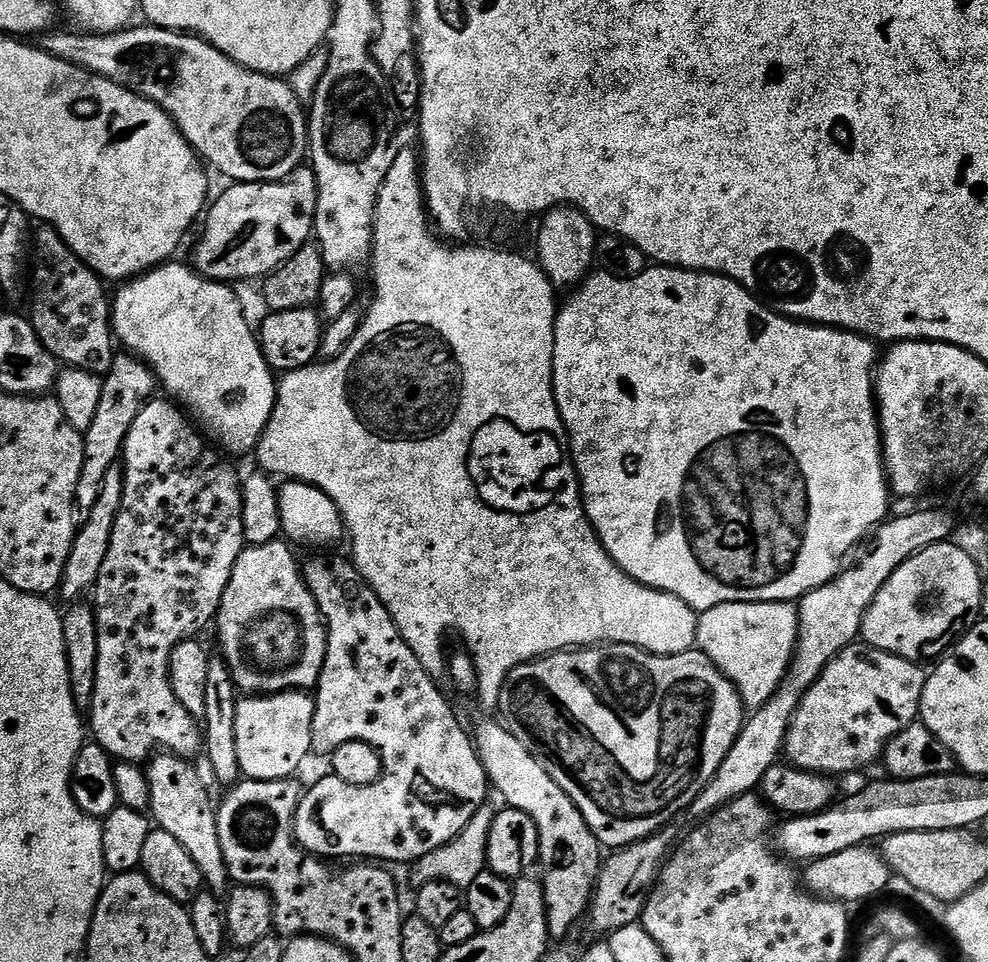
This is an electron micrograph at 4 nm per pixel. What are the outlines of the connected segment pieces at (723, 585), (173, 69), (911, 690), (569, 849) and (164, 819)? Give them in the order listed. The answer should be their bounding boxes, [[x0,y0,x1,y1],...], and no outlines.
[[552,266,890,614],[38,26,308,184],[783,642,926,778],[474,721,602,938],[146,754,230,894]]

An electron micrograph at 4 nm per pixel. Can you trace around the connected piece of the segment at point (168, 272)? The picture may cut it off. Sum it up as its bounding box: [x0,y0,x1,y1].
[110,262,277,453]

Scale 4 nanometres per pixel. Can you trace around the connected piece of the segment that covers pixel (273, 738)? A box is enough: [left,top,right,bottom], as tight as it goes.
[234,691,316,780]

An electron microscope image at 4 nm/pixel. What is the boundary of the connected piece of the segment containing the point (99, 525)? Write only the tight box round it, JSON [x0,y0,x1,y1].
[59,462,124,602]

